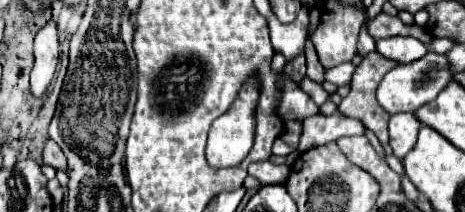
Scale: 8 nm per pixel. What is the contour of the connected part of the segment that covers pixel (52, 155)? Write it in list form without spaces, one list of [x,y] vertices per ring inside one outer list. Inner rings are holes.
[[[48,139],[48,141],[44,143],[42,157],[44,157],[44,163],[46,163],[46,165],[52,165],[54,169],[64,169],[64,171],[66,171],[66,157],[64,157],[62,149],[60,149],[52,139]]]

